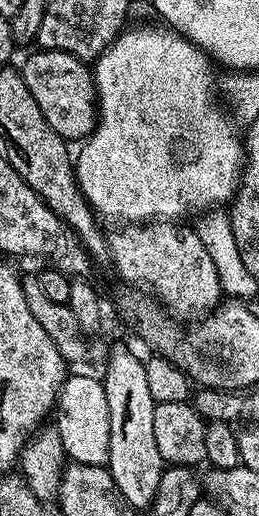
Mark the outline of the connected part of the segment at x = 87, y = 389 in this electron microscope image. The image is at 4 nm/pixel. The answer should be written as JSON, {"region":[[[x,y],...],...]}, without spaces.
{"region":[[[65,376],[54,406],[54,424],[58,435],[62,435],[65,454],[72,461],[107,466],[110,455],[110,407],[107,406],[103,380]]]}

